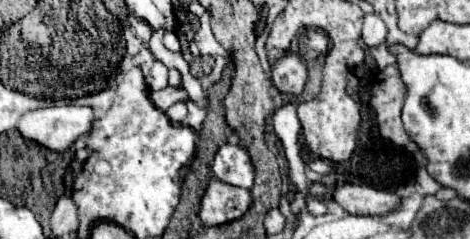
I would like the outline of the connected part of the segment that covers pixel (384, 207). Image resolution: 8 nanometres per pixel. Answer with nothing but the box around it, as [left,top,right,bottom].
[335,183,397,215]

